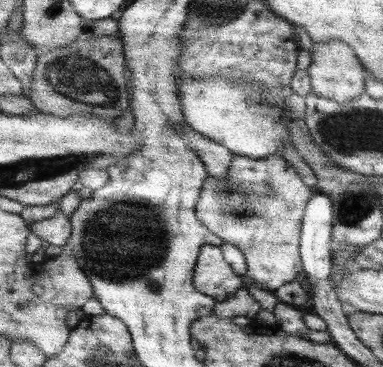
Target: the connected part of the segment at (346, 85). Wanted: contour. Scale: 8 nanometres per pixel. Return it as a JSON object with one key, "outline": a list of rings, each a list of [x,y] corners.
{"outline":[[[327,41],[327,43],[311,43],[311,63],[305,69],[311,81],[311,89],[315,95],[321,95],[325,101],[337,101],[337,103],[347,103],[353,101],[355,97],[363,95],[363,81],[367,79],[367,71],[363,65],[357,61],[353,51],[341,43],[341,41]]]}

